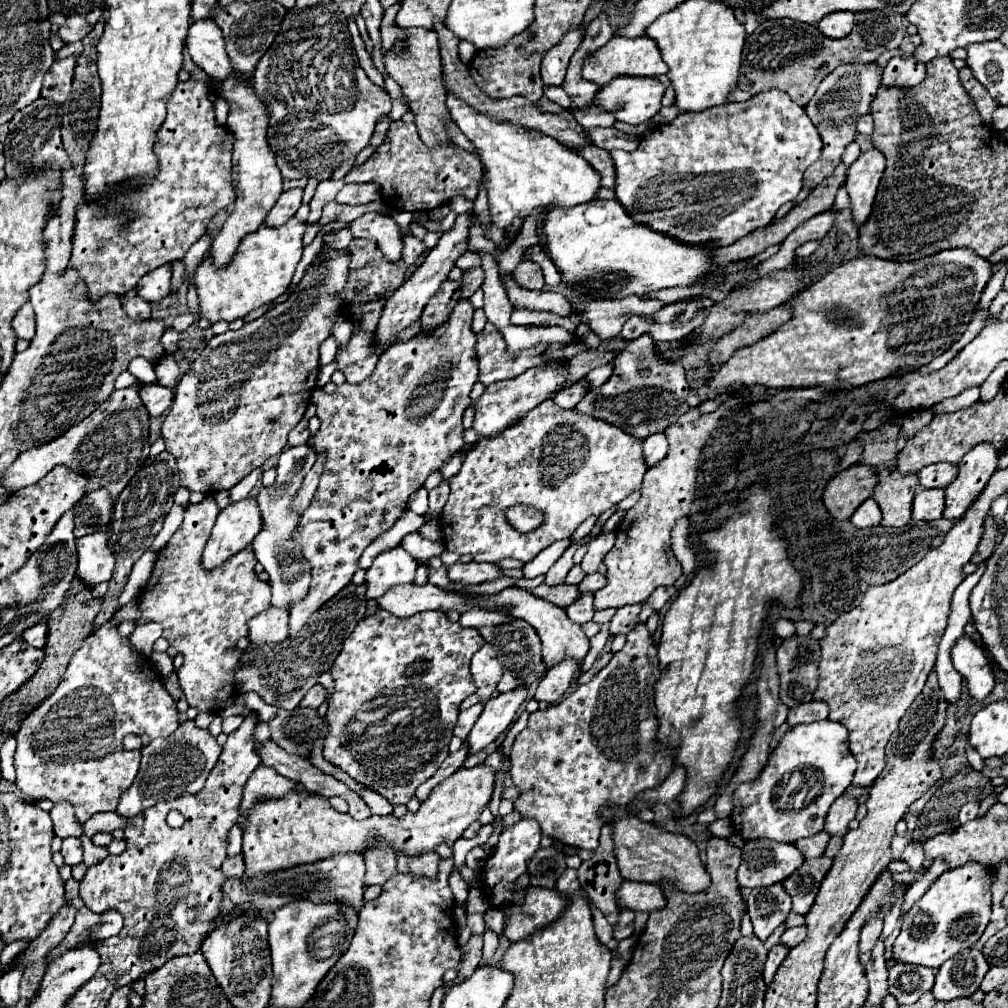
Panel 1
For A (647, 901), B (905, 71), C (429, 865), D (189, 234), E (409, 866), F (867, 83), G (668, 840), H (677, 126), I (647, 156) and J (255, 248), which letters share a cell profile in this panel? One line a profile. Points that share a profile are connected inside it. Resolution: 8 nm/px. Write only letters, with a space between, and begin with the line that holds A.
A
B
C E
D
F
G
H I
J

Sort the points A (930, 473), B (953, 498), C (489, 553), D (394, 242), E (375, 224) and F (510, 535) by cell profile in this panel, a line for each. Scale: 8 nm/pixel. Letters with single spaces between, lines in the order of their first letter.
A
B
C F
D E

